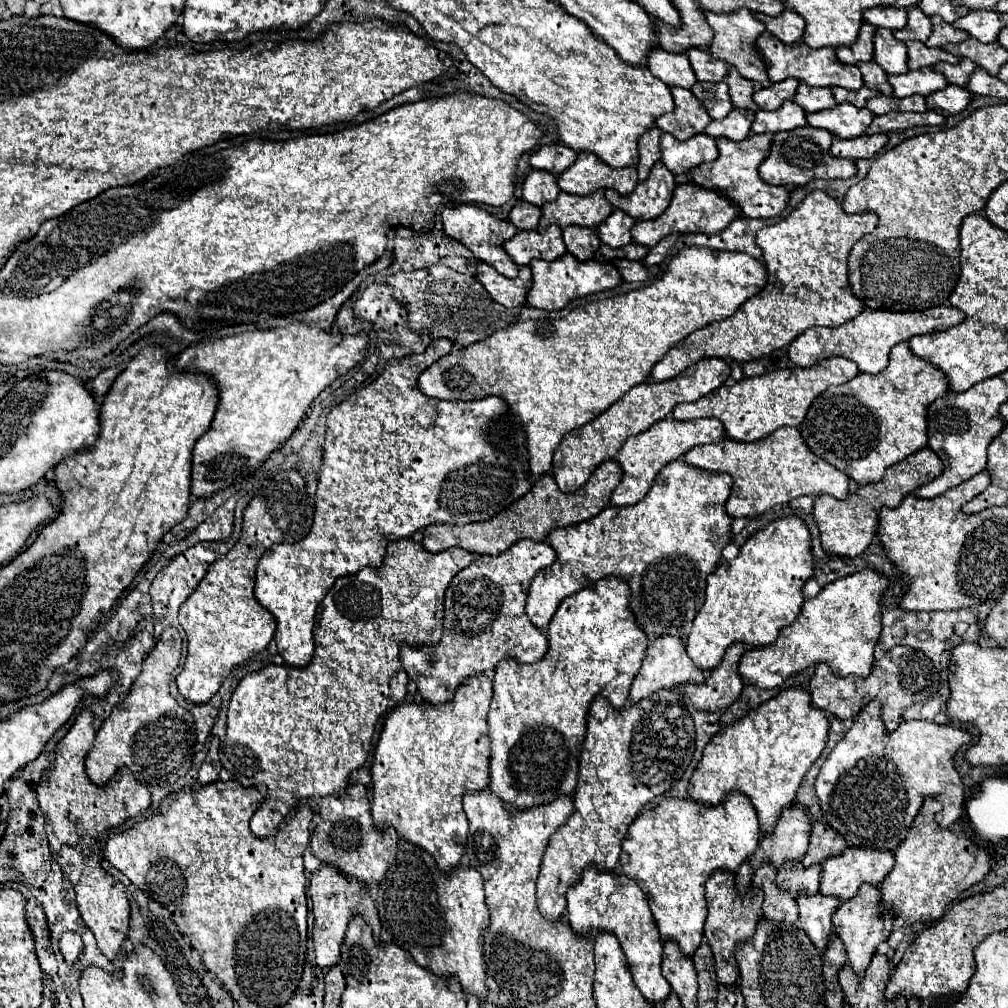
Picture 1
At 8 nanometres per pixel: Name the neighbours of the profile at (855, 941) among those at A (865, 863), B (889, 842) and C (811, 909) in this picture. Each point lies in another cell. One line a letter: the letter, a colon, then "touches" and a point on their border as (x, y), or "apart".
A: touches (859, 888)
B: apart
C: touches (833, 916)

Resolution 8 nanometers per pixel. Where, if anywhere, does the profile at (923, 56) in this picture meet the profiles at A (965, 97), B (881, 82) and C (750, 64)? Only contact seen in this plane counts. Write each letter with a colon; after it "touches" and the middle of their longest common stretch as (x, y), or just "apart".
A: apart
B: apart
C: apart

